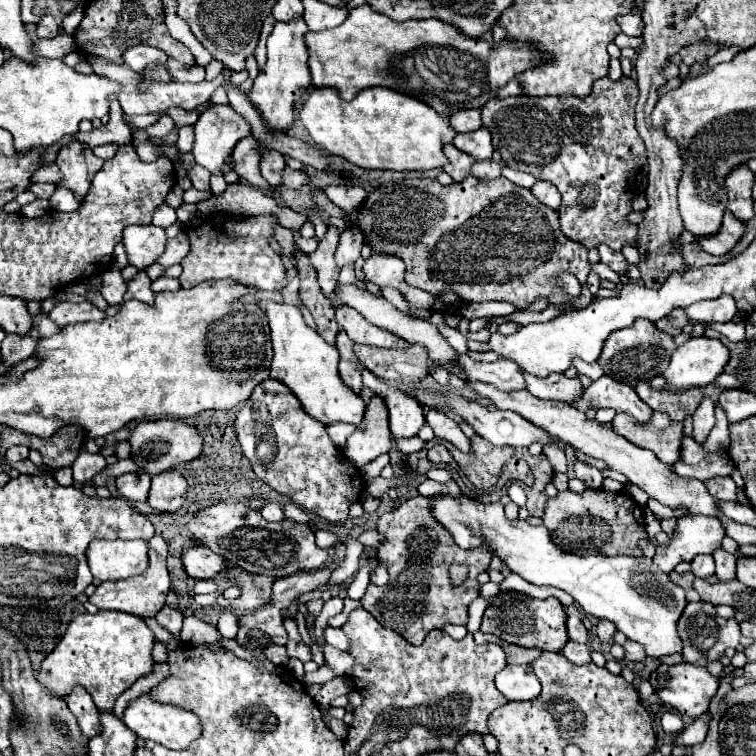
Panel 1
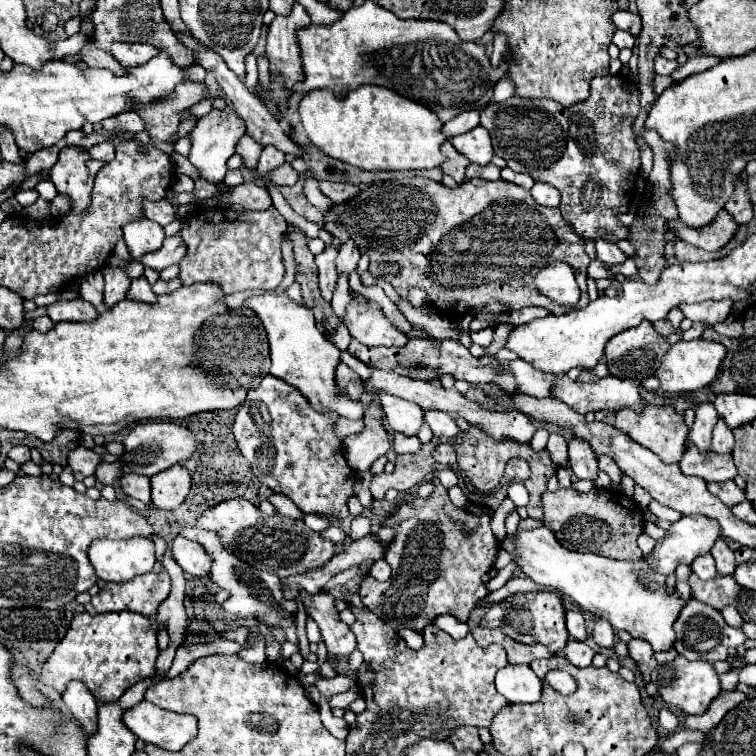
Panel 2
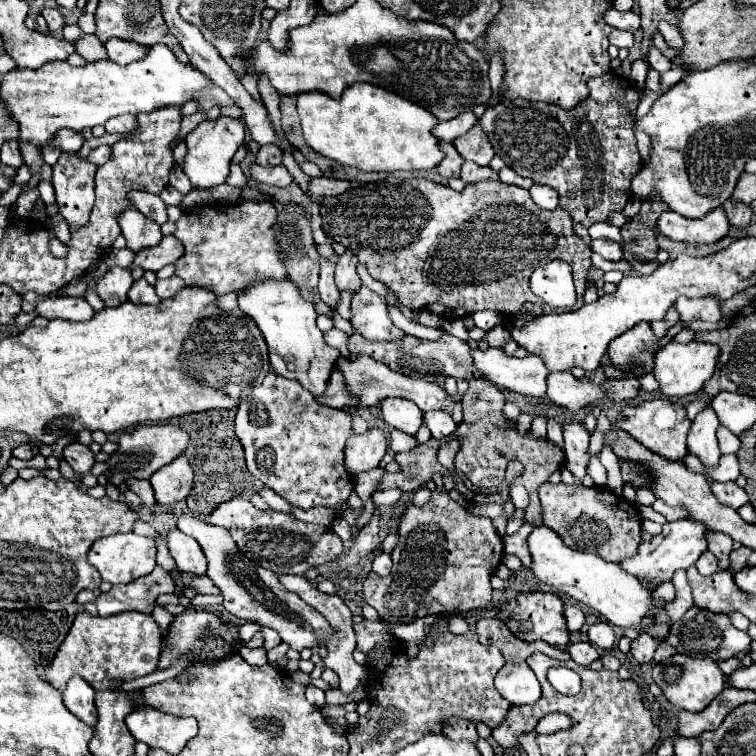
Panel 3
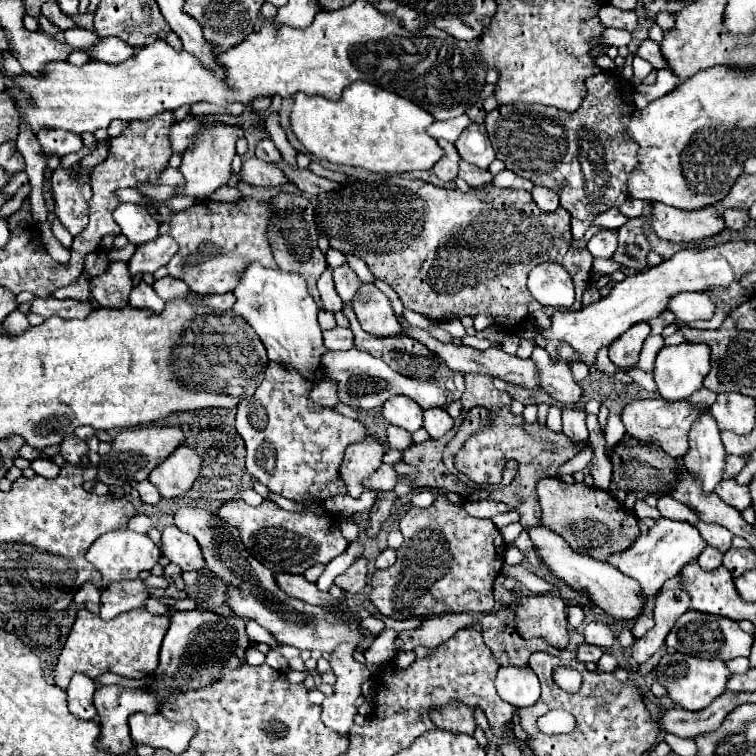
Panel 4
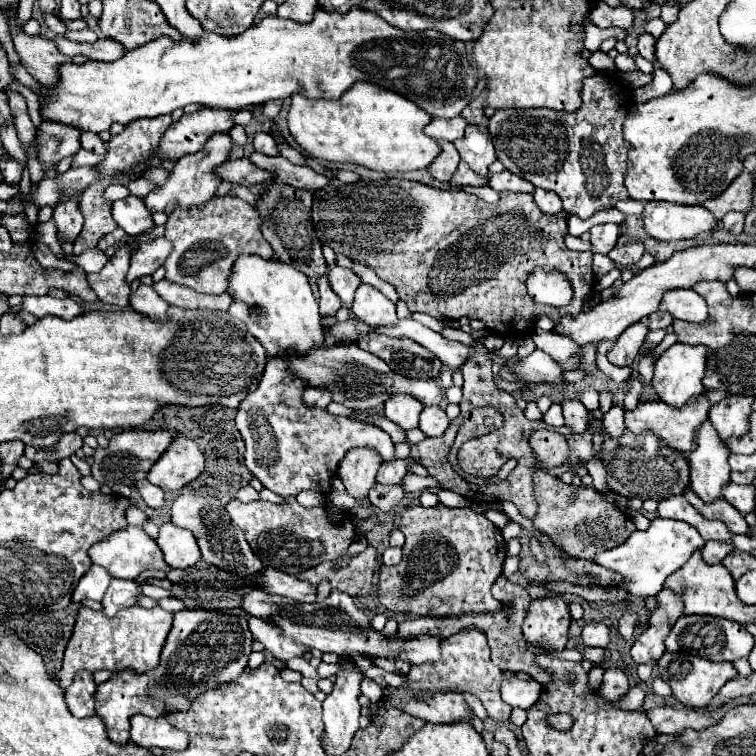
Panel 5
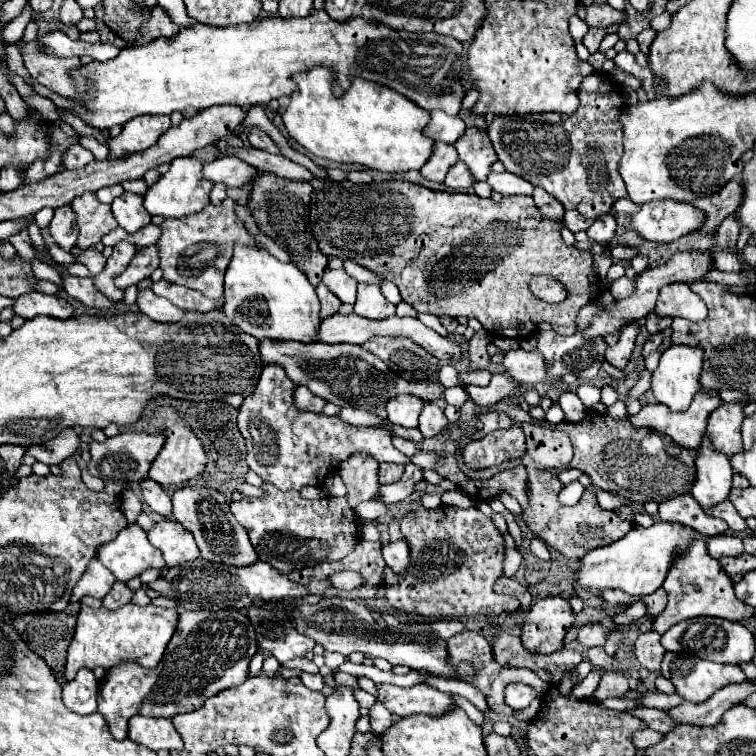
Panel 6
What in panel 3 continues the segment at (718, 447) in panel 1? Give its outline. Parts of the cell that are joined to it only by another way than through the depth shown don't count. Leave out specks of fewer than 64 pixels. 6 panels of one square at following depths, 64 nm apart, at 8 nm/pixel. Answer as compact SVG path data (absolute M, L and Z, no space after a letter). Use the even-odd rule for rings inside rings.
M720 430L720 452L722 454L736 454L740 450L740 440L736 434L728 432L728 430Z

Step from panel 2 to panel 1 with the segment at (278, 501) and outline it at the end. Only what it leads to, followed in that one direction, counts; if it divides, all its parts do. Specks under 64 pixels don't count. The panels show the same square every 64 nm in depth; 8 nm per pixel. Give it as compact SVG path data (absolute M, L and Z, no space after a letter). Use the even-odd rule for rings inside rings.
M286 504L284 506L284 514L286 514L286 518L290 518L294 522L302 522L302 524L306 524L310 520L308 514L302 508L298 508L296 504Z

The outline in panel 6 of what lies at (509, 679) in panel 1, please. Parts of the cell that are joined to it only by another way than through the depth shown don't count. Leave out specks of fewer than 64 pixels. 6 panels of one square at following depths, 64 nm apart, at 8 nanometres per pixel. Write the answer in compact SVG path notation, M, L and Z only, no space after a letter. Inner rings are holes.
M508 684L506 686L506 704L514 710L528 708L534 698L536 698L534 688L530 688L526 684Z

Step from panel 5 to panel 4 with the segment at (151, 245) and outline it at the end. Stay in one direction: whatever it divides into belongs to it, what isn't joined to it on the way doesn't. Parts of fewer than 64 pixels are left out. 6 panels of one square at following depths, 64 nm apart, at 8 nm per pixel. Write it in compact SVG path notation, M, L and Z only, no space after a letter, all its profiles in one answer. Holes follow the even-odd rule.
M160 236L152 244L142 244L140 248L136 248L130 260L130 274L138 274L138 272L154 274L158 268L166 266L176 252L178 252L178 244L172 236Z

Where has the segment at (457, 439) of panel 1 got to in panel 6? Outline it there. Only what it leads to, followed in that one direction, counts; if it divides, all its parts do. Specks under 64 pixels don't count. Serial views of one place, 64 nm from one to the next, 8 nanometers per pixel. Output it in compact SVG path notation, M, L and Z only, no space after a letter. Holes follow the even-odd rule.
M424 404L422 414L420 414L420 432L424 434L424 438L432 438L436 434L440 434L444 428L448 426L448 420L442 412L442 408L438 404Z

